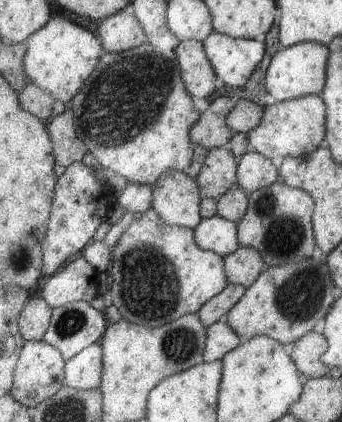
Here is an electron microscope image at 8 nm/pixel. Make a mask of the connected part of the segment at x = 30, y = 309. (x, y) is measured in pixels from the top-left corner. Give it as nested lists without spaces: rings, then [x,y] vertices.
[[[31,295],[21,309],[18,329],[24,341],[41,341],[50,321],[50,308],[39,295]]]

